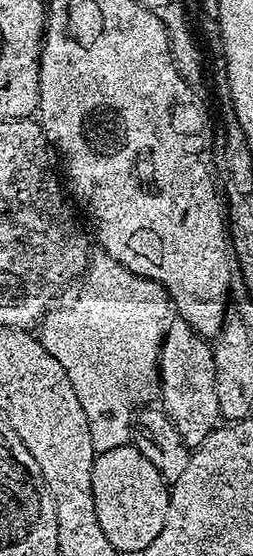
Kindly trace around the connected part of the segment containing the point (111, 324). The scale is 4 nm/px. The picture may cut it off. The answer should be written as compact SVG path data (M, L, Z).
M102 258L92 265L88 273L89 285L77 300L77 325L65 336L56 356L61 364L71 370L73 383L77 386L89 419L99 429L100 439L112 450L121 450L129 440L129 423L136 418L136 408L141 408L145 400L157 396L161 376L157 373L157 363L161 360L161 343L169 332L175 317L175 304L162 284L129 272L124 264L115 259Z

